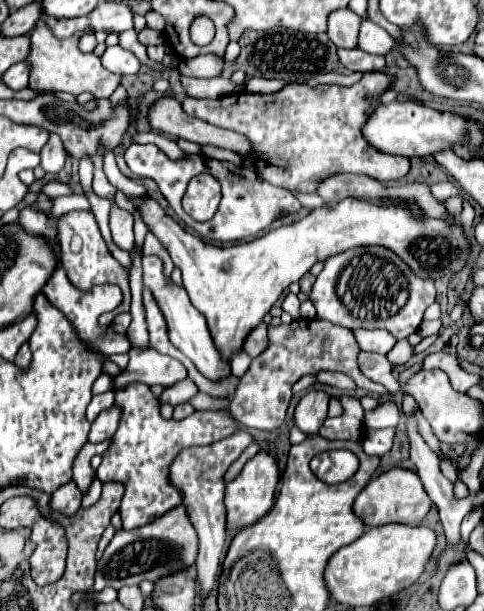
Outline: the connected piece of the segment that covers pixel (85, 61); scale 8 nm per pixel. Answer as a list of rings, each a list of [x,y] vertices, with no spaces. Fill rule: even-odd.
[[[40,18],[36,22],[34,30],[30,32],[30,52],[24,60],[30,68],[30,88],[32,90],[38,90],[38,92],[62,90],[62,92],[70,92],[74,96],[80,92],[92,92],[96,98],[110,98],[112,96],[112,92],[120,84],[120,76],[108,72],[100,64],[100,56],[96,56],[92,52],[84,54],[76,48],[80,36],[84,36],[86,32],[92,32],[92,28],[86,28],[82,32],[76,32],[70,38],[62,40],[52,34],[52,30],[44,18]]]

